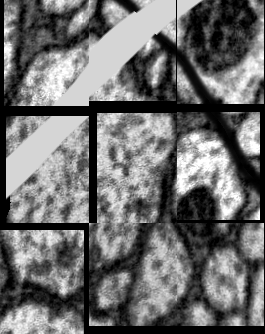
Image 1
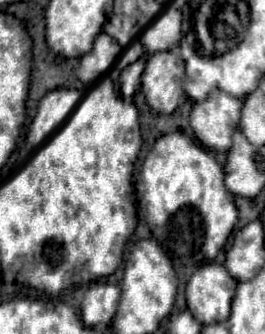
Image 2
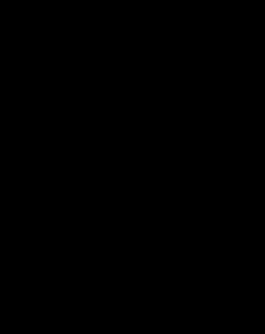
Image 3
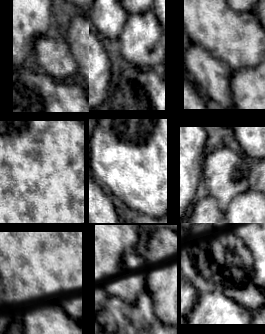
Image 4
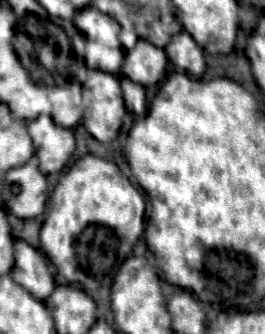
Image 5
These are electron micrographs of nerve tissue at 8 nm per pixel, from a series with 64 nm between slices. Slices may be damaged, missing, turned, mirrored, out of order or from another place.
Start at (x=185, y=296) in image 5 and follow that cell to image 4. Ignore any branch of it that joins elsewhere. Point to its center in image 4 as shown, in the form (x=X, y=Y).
(x=53, y=54)

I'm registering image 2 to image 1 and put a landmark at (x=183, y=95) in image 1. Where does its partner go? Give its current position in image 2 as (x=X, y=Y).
(x=153, y=101)

